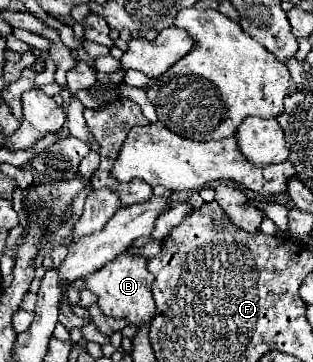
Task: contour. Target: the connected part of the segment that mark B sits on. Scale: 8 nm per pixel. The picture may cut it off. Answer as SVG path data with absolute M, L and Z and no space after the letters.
M129 250L119 254L113 262L107 262L101 270L89 274L85 278L85 284L91 292L97 294L97 304L101 306L103 314L113 316L113 318L127 318L129 324L143 324L151 322L155 316L155 302L151 298L151 284L153 284L153 274L147 270L149 258L141 254L131 254Z

